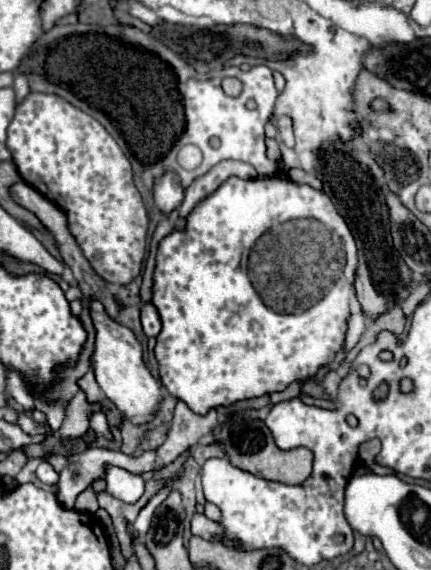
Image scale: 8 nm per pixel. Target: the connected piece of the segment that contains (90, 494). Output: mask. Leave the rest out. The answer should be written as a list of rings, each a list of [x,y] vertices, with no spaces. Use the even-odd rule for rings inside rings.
[[[89,487],[89,489],[86,489],[83,493],[79,494],[74,506],[77,511],[87,512],[90,514],[95,514],[98,507],[97,495],[92,487]]]

